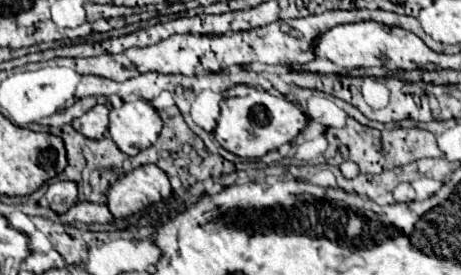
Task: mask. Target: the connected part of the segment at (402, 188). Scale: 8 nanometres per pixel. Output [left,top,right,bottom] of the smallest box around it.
[393,183,415,203]

